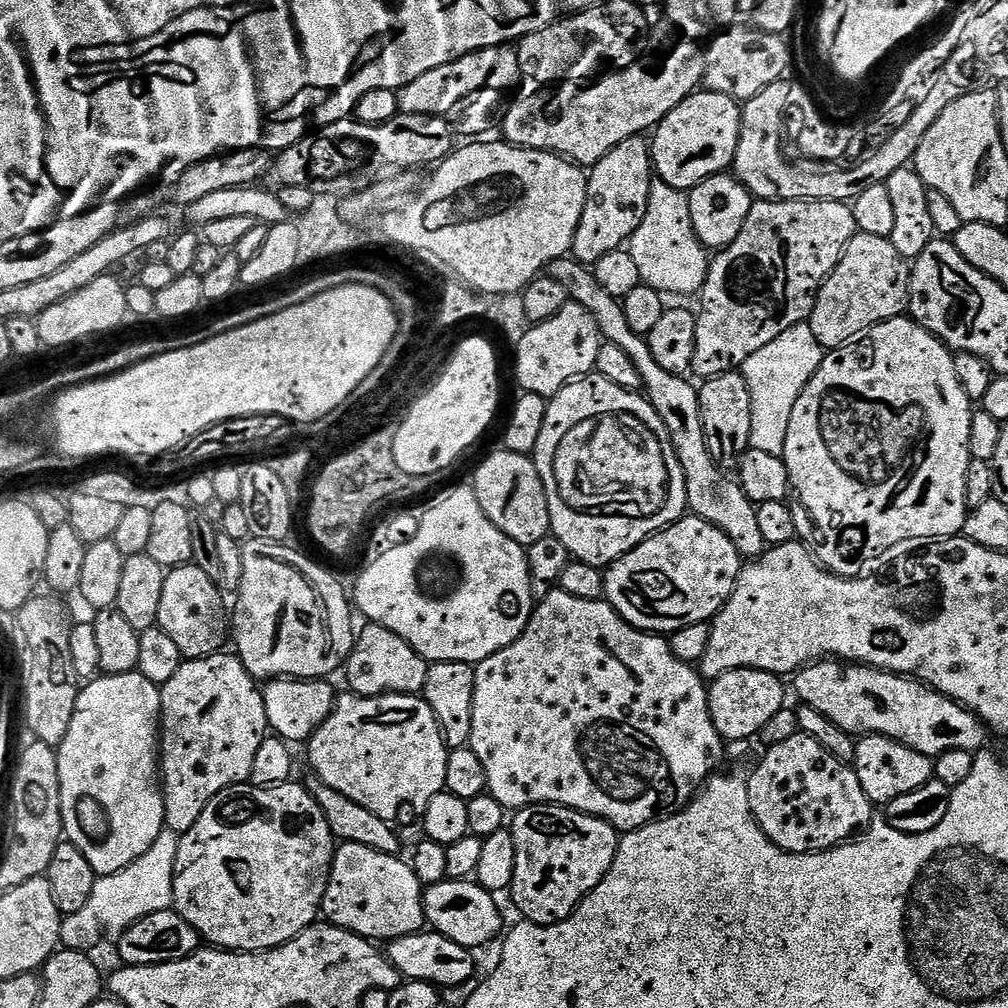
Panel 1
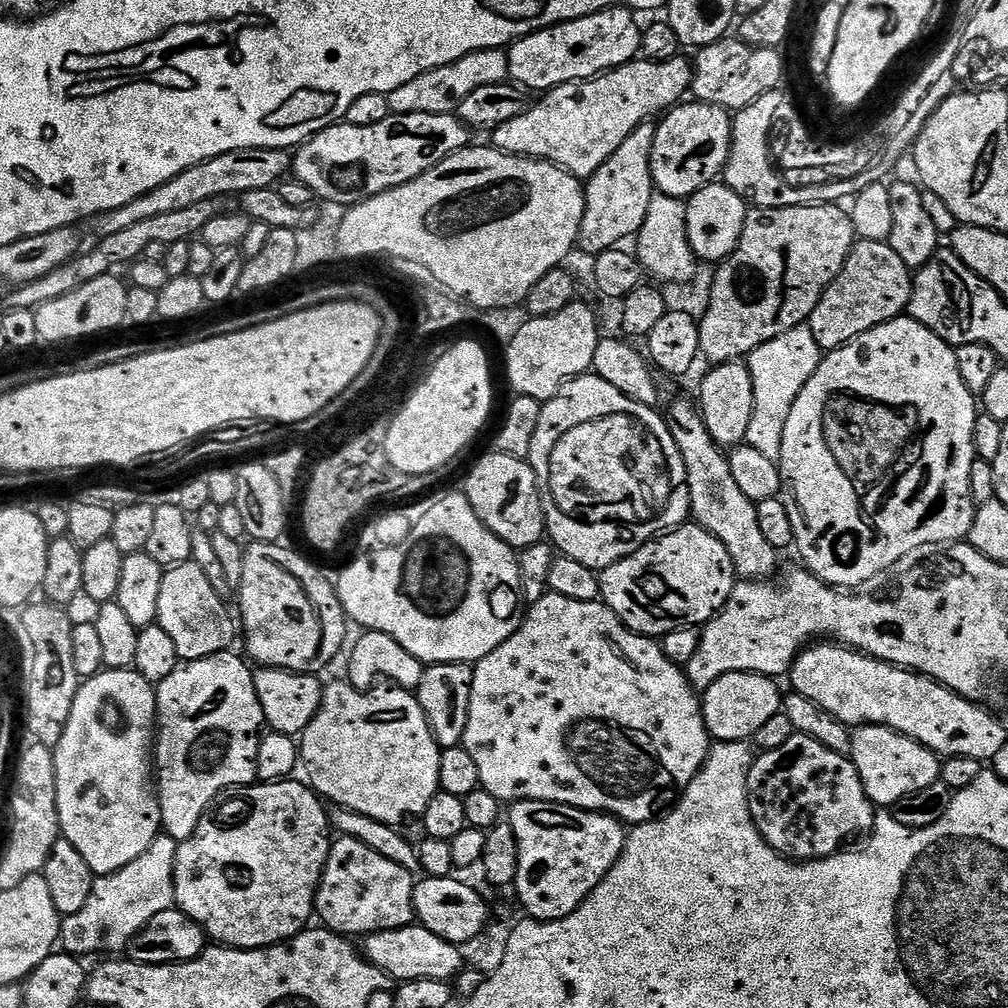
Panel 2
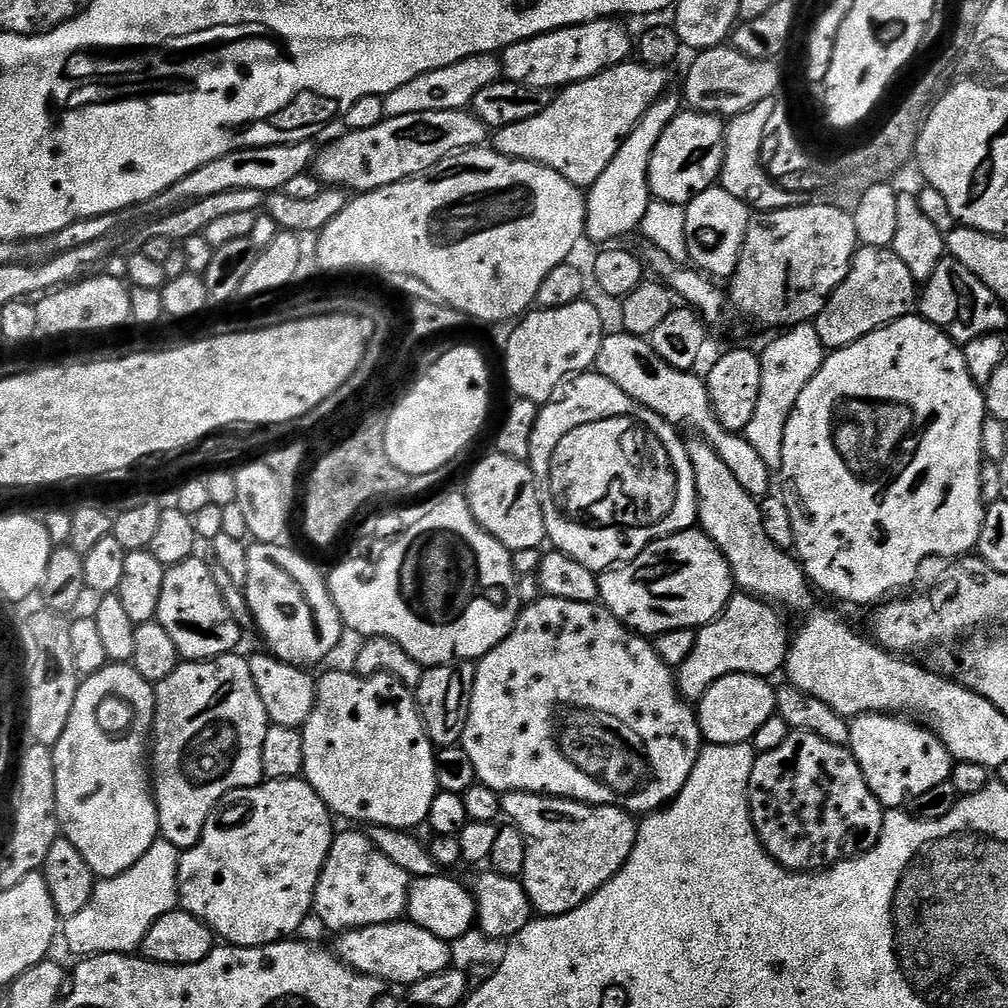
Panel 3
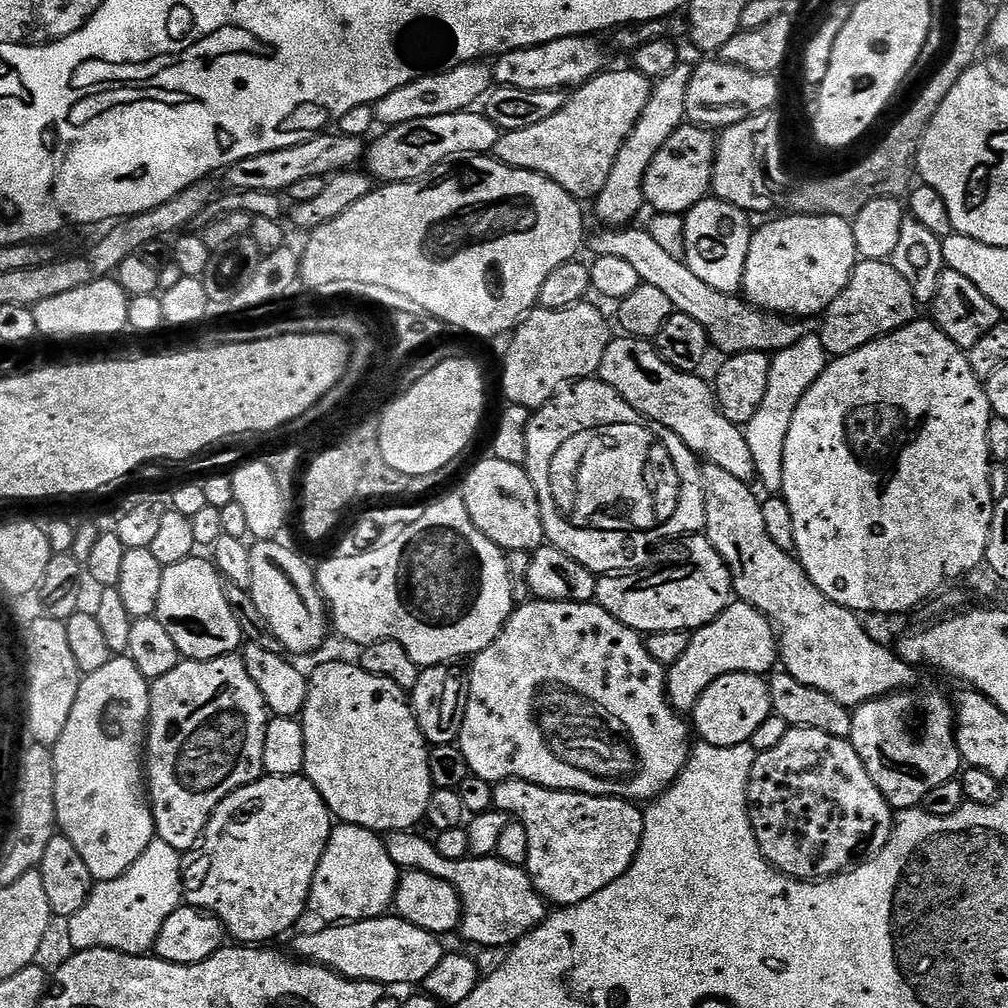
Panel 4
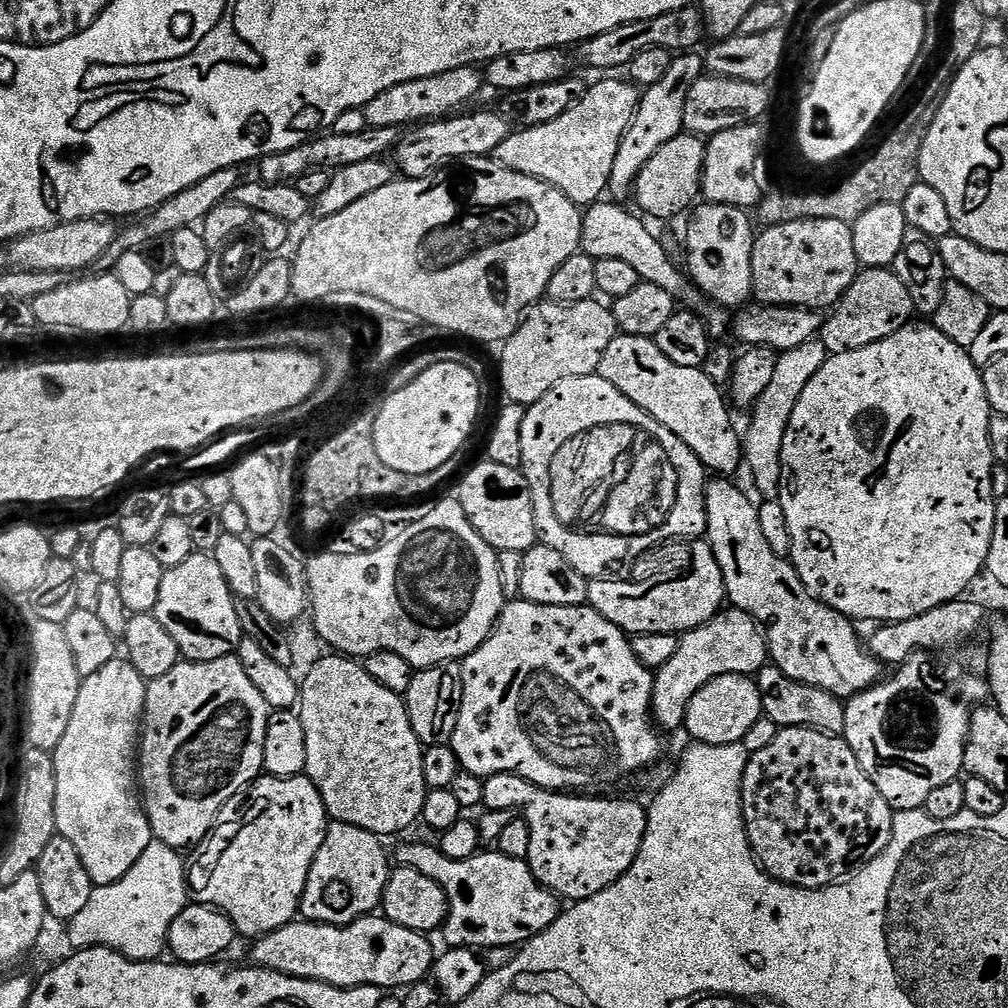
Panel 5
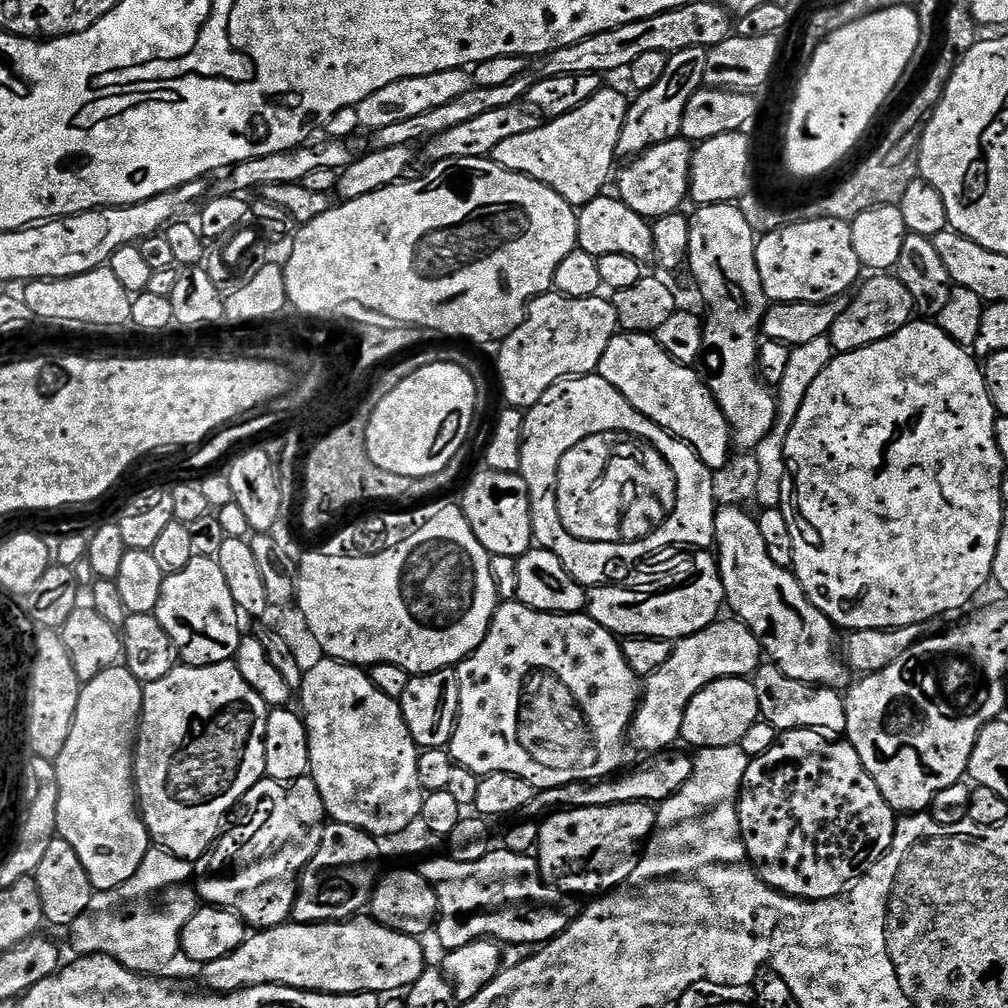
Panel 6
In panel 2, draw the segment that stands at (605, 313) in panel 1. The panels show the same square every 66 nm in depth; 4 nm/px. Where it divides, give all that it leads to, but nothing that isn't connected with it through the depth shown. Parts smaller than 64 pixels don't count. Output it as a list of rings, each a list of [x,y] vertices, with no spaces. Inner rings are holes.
[[[676,400],[666,411],[668,429],[686,462],[686,482],[690,490],[691,519],[700,527],[712,532],[726,546],[736,568],[737,577],[746,580],[759,580],[773,575],[776,568],[778,549],[766,542],[758,526],[756,505],[734,482],[730,474],[730,462],[725,449],[710,438],[706,422],[700,416],[699,407],[692,406],[686,400]]]

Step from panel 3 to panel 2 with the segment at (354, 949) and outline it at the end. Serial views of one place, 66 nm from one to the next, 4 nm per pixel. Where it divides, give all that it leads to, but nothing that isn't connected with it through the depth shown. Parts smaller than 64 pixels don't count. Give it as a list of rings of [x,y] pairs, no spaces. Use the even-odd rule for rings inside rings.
[[[409,926],[398,930],[375,932],[362,940],[363,955],[378,966],[396,982],[407,982],[418,978],[434,978],[435,980],[451,981],[460,975],[465,967],[459,947],[442,938],[438,934],[430,934],[430,930],[419,926]]]

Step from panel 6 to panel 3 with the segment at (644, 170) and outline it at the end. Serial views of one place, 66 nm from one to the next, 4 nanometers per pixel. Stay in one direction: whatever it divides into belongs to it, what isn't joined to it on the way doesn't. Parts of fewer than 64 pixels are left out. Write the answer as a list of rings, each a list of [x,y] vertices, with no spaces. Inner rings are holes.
[[[682,110],[662,130],[658,146],[650,158],[648,185],[653,197],[662,202],[686,206],[698,194],[713,187],[720,179],[724,161],[724,130],[726,124],[721,117],[705,112]]]

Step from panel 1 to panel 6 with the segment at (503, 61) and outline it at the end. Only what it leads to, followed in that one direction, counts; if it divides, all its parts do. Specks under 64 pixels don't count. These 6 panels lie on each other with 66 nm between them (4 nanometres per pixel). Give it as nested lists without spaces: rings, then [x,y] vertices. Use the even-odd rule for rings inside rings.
[[[462,68],[446,70],[422,78],[406,78],[402,82],[390,82],[390,86],[382,86],[382,90],[370,94],[370,98],[356,105],[358,122],[364,130],[394,126],[394,122],[406,122],[410,118],[418,118],[418,114],[426,114],[430,110],[437,109],[438,106],[446,106],[462,98],[473,86],[473,73]]]

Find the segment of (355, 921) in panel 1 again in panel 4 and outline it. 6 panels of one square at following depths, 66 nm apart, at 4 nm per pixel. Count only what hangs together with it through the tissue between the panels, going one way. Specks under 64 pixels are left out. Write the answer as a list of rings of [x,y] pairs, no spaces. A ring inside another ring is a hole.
[[[337,823],[326,842],[322,862],[310,886],[307,911],[325,925],[335,926],[353,920],[373,920],[393,907],[401,869],[390,858],[388,845],[377,833],[353,824]]]

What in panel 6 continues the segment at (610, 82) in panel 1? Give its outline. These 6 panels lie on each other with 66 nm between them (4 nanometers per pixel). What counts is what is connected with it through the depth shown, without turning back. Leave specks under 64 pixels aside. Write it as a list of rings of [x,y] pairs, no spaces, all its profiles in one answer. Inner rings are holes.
[[[601,87],[600,92],[582,102],[578,110],[570,110],[570,114],[549,119],[526,134],[514,134],[514,138],[506,138],[506,142],[494,146],[490,158],[506,170],[550,186],[550,190],[562,194],[568,204],[579,210],[598,198],[607,189],[604,187],[608,179],[611,176],[613,179],[618,164],[616,147],[622,138],[622,126],[626,122],[629,103],[629,97],[624,97],[618,89]]]

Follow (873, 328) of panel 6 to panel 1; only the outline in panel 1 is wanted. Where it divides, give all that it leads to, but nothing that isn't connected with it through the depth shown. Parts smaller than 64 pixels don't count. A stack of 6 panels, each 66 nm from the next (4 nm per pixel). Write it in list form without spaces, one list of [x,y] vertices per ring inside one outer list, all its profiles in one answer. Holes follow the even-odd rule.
[[[857,231],[850,238],[838,266],[821,286],[810,321],[814,338],[826,350],[841,348],[849,340],[863,336],[867,328],[904,316],[912,277],[909,261],[894,250],[891,239]]]

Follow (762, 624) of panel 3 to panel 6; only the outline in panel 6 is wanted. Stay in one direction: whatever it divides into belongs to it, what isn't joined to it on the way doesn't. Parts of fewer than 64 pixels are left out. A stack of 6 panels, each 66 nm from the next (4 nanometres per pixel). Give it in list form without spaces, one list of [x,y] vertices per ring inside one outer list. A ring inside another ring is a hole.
[[[739,618],[724,619],[717,619],[716,623],[698,630],[698,634],[690,634],[684,640],[675,641],[670,658],[666,658],[666,662],[658,666],[654,675],[647,677],[630,729],[631,743],[635,747],[637,744],[641,753],[663,752],[681,739],[680,731],[686,718],[686,706],[692,701],[694,694],[722,678],[751,677],[760,667],[760,640],[752,633],[751,628]]]

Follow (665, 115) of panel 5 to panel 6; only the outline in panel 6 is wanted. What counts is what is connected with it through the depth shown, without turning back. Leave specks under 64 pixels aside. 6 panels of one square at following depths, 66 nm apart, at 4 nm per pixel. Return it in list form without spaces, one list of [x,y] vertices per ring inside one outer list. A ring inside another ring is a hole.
[[[703,48],[682,50],[669,55],[666,74],[661,80],[650,86],[650,90],[639,93],[628,105],[626,122],[622,126],[622,138],[616,147],[616,155],[620,158],[635,158],[644,152],[680,136],[682,118],[686,110],[686,102],[694,98],[694,94],[705,87],[707,51]]]

